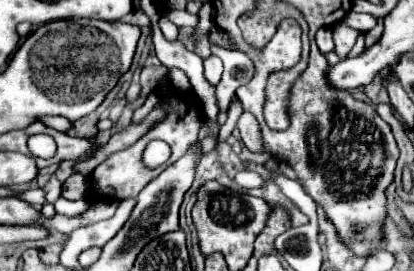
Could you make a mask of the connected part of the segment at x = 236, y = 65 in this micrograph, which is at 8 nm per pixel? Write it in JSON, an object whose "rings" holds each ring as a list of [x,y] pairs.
{"rings":[[[210,41],[210,51],[212,55],[220,57],[224,65],[222,81],[216,85],[216,103],[222,113],[228,113],[228,105],[234,91],[253,77],[254,64],[244,53],[228,51],[228,49],[222,49],[220,45],[216,47],[212,41]]]}

